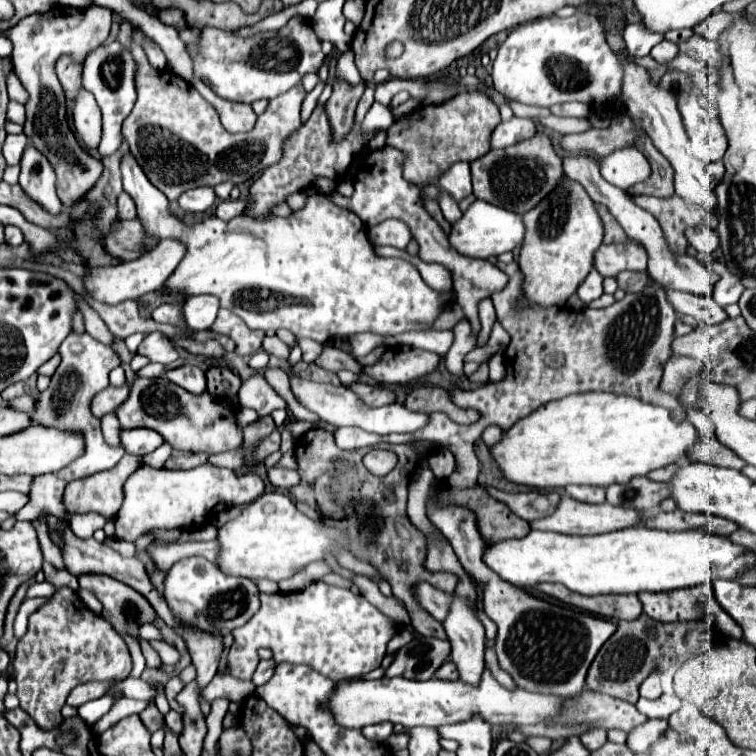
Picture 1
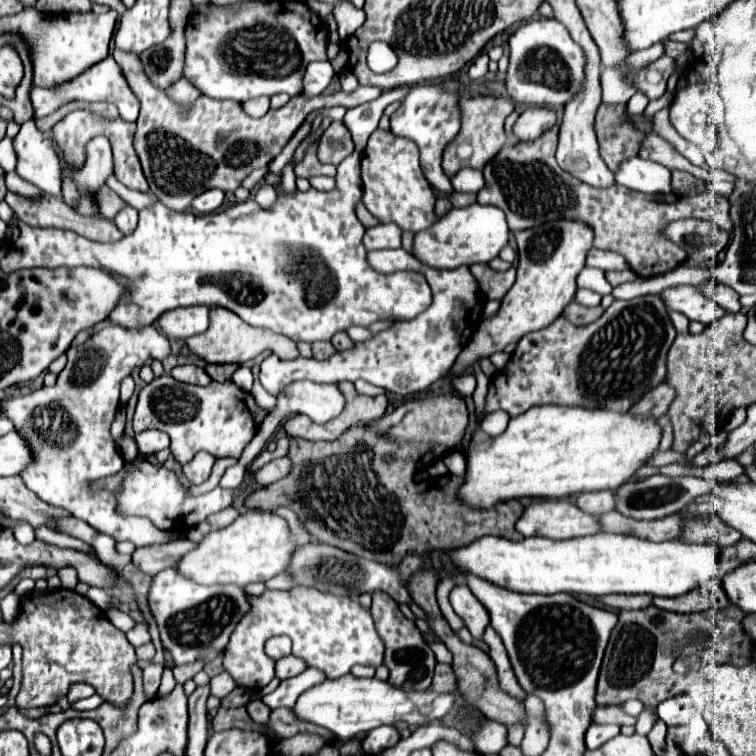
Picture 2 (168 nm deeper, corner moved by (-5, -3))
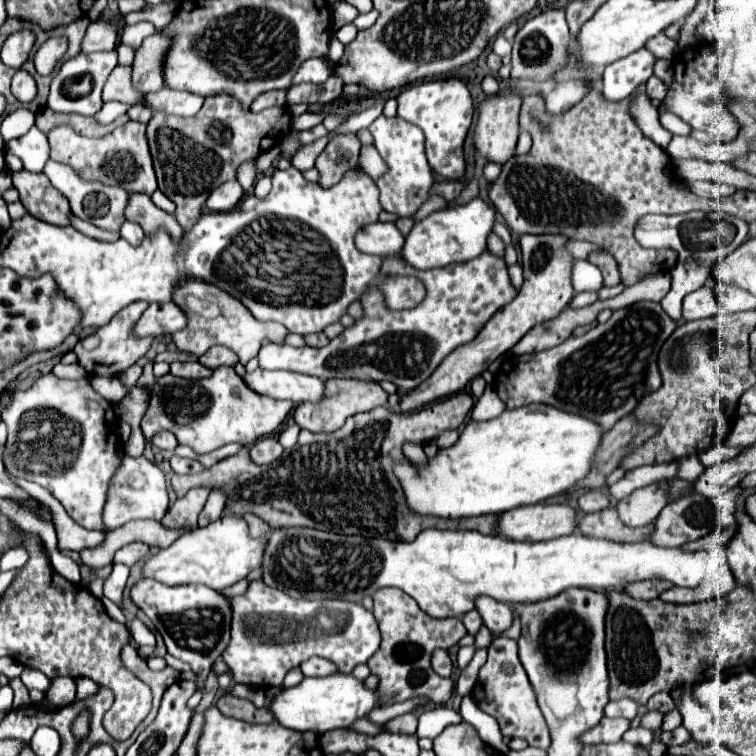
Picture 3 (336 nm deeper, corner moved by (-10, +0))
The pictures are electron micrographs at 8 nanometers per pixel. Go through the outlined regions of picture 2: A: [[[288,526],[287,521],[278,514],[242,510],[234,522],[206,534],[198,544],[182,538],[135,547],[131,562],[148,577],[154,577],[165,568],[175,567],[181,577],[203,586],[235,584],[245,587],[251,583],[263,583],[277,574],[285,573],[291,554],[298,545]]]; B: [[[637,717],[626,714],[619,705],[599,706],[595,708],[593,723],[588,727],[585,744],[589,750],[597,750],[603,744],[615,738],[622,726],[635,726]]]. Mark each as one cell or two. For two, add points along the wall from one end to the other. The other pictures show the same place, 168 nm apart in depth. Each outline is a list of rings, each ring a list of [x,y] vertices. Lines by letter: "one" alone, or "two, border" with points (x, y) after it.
A: two, border (197, 544), (186, 551), (174, 563), (175, 566)
B: two, border (593, 723), (610, 722), (616, 723), (620, 727)

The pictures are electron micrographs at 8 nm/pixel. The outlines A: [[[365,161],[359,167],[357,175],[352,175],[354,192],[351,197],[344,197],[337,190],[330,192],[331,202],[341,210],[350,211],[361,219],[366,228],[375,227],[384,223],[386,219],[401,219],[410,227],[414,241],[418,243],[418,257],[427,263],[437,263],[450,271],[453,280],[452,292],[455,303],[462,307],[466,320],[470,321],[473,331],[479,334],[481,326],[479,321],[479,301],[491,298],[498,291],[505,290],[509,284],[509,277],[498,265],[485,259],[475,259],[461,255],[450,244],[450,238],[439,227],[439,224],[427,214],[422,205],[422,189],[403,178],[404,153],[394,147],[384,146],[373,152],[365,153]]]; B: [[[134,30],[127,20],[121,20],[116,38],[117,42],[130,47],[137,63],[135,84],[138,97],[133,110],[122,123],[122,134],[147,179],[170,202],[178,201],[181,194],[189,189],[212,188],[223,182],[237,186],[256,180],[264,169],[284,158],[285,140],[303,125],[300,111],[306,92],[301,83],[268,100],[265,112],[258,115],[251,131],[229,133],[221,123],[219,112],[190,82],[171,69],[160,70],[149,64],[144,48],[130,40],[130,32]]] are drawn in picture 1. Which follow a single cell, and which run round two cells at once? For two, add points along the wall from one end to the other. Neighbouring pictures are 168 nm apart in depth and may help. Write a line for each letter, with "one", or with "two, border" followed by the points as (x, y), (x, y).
A: one
B: one

